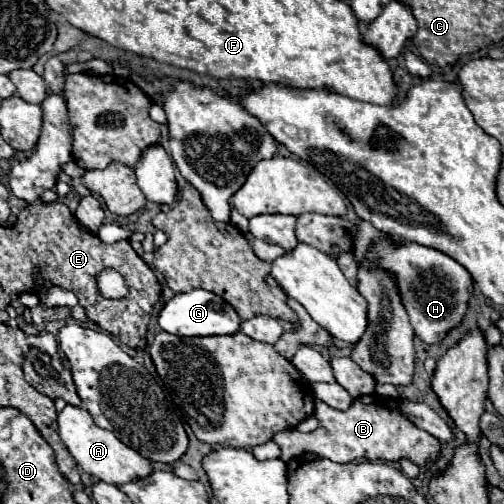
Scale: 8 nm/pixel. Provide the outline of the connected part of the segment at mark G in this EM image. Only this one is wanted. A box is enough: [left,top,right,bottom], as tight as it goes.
[157,289,241,337]

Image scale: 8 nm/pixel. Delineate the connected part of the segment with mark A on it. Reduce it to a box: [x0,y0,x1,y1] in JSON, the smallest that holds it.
[57,405,153,485]

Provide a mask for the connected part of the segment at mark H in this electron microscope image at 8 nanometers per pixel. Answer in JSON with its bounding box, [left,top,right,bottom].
[363,237,473,343]

